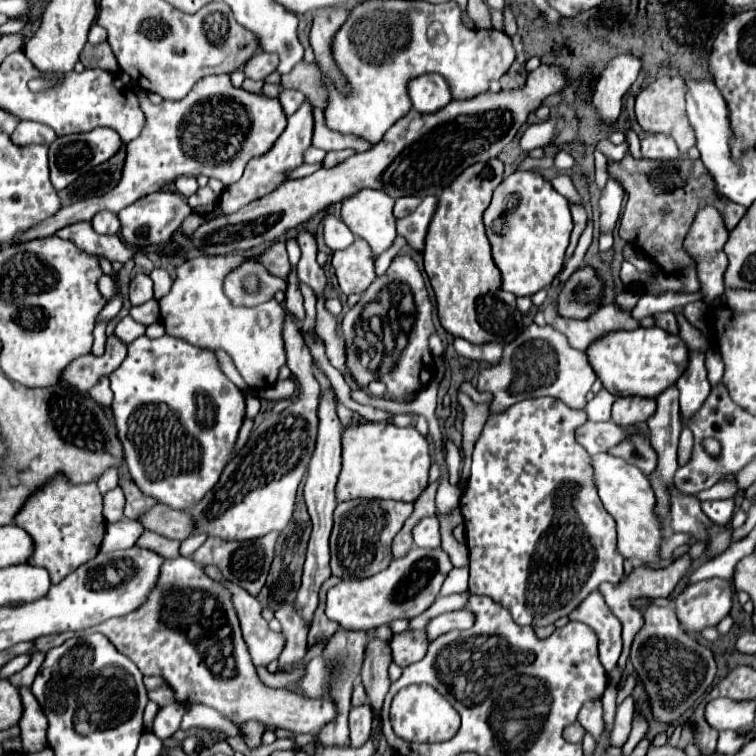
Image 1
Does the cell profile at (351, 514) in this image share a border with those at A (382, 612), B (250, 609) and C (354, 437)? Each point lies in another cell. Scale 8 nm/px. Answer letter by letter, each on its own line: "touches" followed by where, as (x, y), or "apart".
A: touches (369, 576)
B: apart
C: touches (376, 499)

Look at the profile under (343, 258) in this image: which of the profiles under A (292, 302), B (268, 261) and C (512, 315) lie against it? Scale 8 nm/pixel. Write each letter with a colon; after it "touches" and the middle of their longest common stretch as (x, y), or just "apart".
A: apart
B: apart
C: apart

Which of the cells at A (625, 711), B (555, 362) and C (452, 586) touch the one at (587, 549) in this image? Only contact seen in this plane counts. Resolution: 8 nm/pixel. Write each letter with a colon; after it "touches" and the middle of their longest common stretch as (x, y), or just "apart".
A: apart
B: touches (538, 397)
C: touches (468, 578)

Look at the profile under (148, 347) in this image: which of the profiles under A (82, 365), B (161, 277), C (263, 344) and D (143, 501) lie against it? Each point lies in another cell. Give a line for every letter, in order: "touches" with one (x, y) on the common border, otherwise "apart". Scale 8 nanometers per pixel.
A: touches (121, 362)
B: apart
C: touches (188, 343)
D: touches (142, 491)

